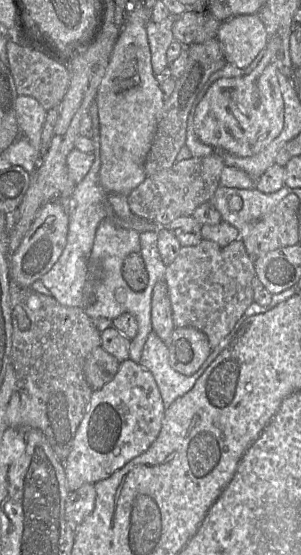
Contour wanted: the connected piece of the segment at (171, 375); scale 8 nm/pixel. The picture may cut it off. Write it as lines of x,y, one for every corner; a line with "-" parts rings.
152,331
144,344
139,364
153,375
164,406
168,408
177,398
193,388
195,382
219,353
219,347
213,348
201,367
193,375
185,376
171,367
167,345

